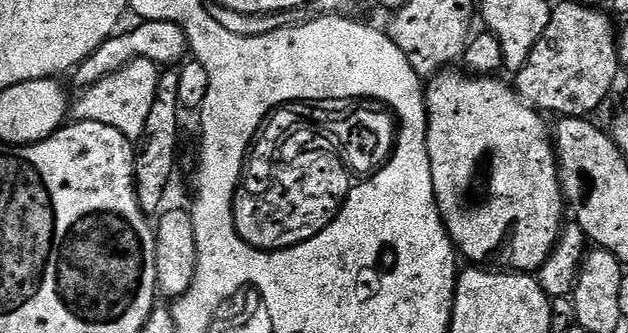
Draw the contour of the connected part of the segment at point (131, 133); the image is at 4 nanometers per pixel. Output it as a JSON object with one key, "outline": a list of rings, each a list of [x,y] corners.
{"outline":[[[133,60],[124,64],[115,74],[95,82],[80,93],[81,97],[71,104],[71,116],[74,121],[103,122],[103,126],[115,126],[119,134],[137,142],[143,134],[147,114],[152,113],[155,102],[156,86],[159,75],[158,65],[150,60]]]}

